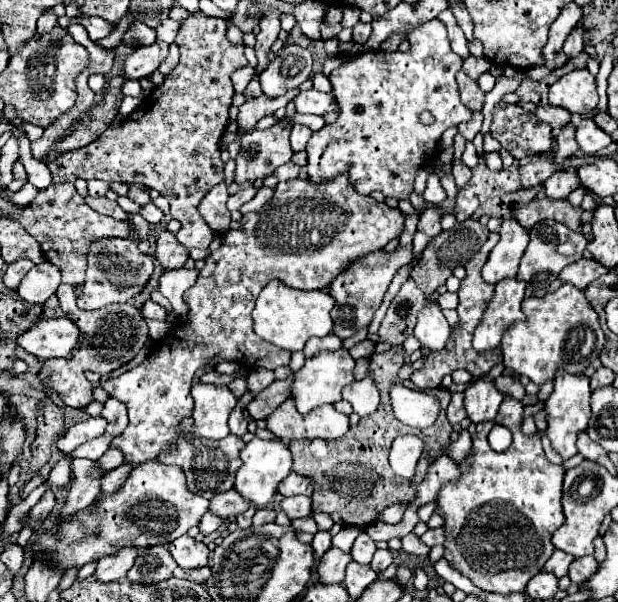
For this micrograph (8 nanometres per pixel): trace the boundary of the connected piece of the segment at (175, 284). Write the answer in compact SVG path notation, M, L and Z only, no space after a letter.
M180 269L180 271L166 271L160 277L158 291L172 303L176 317L182 319L186 315L186 303L182 299L184 291L196 283L198 271L196 269Z

